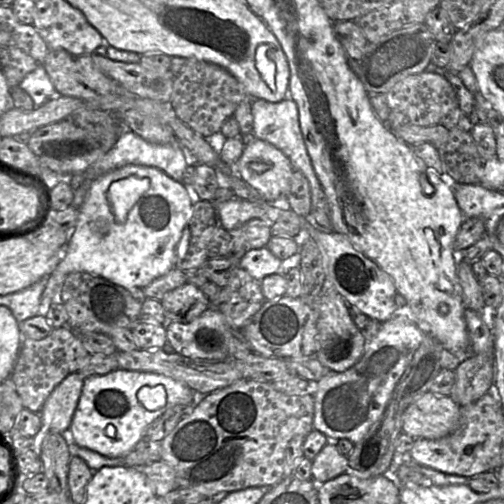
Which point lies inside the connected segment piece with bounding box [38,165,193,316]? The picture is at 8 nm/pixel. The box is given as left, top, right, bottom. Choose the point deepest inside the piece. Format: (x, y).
(146, 210)

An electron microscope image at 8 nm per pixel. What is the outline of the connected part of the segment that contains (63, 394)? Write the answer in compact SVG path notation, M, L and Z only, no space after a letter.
M72 373L54 388L39 413L41 427L47 426L59 434L69 430L83 383L84 378L79 373Z

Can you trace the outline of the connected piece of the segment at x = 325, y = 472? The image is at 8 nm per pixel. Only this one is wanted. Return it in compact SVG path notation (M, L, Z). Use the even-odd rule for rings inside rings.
M327 443L312 461L311 476L317 484L323 484L348 472L348 459L336 445Z

